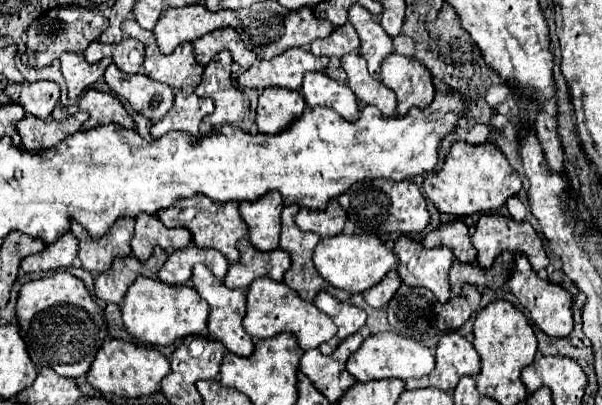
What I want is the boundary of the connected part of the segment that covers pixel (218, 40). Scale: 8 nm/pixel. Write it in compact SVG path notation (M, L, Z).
M233 28L213 30L193 42L193 52L201 66L207 66L207 62L221 50L229 50L233 56L233 62L237 62L243 68L249 68L257 60L255 52L245 48L241 36Z

